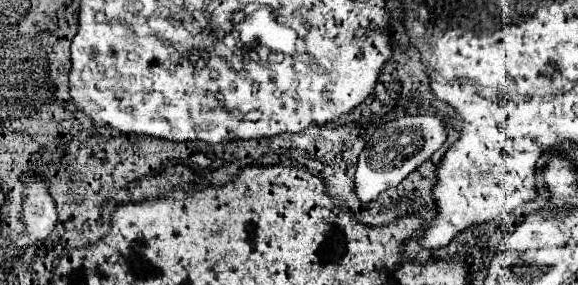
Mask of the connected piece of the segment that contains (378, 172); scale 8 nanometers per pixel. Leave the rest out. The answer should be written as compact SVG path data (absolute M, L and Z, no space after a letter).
M407 115L383 125L383 129L375 131L365 149L359 155L357 173L355 173L355 189L361 203L369 203L377 199L389 187L399 185L411 171L415 171L421 163L425 163L447 139L447 125L443 115Z

